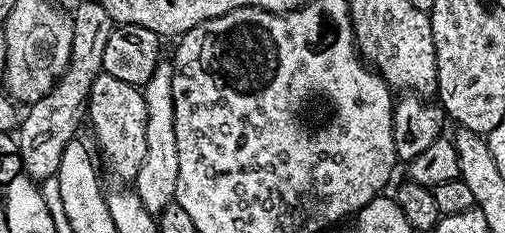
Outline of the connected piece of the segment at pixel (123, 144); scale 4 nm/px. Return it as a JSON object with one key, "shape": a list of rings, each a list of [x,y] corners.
{"shape":[[[107,73],[97,75],[95,84],[91,84],[88,125],[93,125],[93,134],[99,145],[109,157],[109,166],[118,170],[129,180],[136,179],[139,168],[143,168],[143,156],[147,156],[147,104],[145,95],[140,89],[127,80],[115,80]]]}

